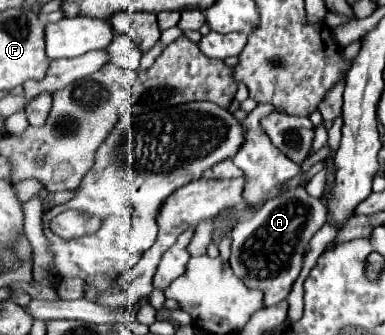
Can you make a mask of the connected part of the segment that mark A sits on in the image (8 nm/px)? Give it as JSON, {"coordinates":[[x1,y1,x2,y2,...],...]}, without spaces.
{"coordinates":[[299,186,269,200,251,218,241,220,231,230,231,270,247,288,263,292,263,306,273,306,289,296,291,284,299,276,309,240,327,220,325,214,321,198,307,196,305,188]]}

